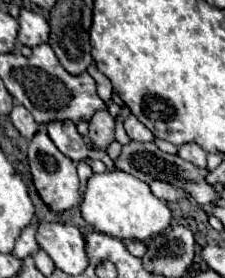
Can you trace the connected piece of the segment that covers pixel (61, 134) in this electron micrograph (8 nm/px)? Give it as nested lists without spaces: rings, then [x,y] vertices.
[[[63,119],[63,121],[49,121],[47,125],[47,133],[51,137],[51,141],[57,145],[57,149],[67,155],[71,161],[79,161],[83,157],[101,160],[108,171],[114,170],[113,160],[106,152],[100,150],[87,149],[83,137],[77,133],[77,127],[71,119]]]

